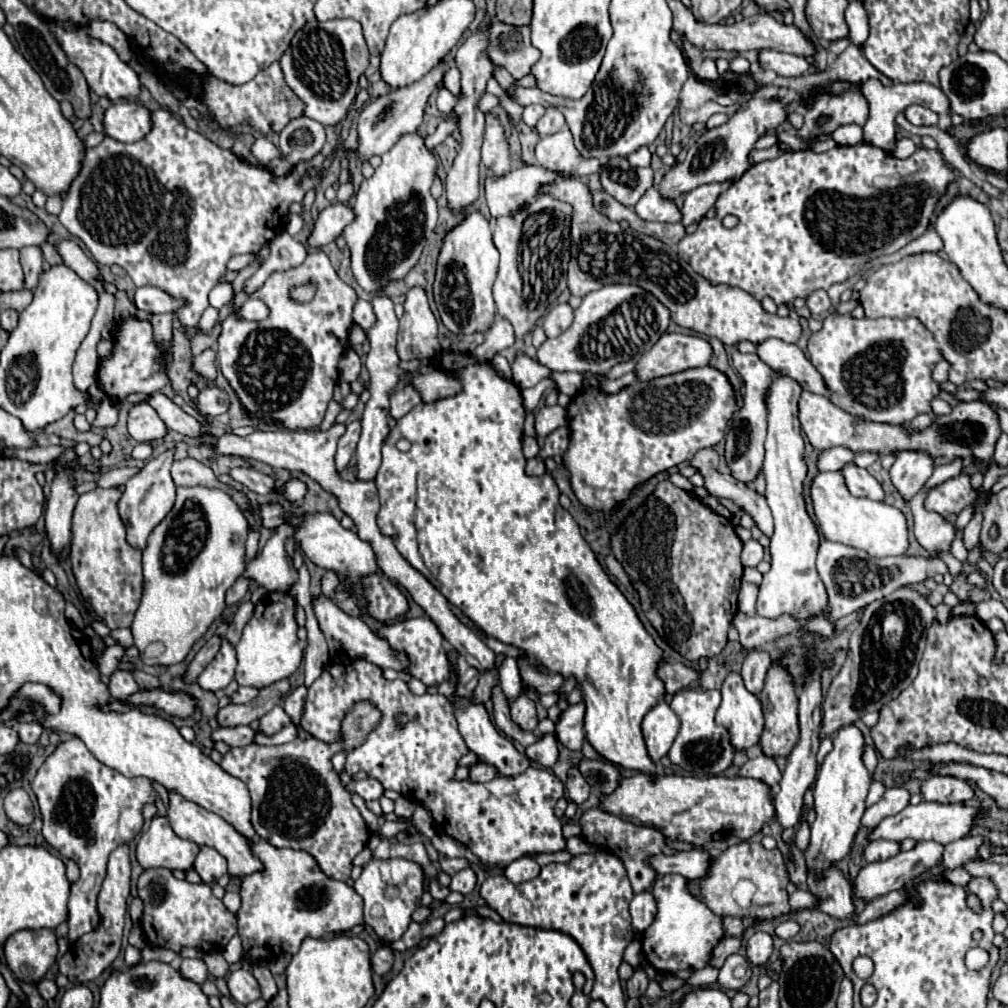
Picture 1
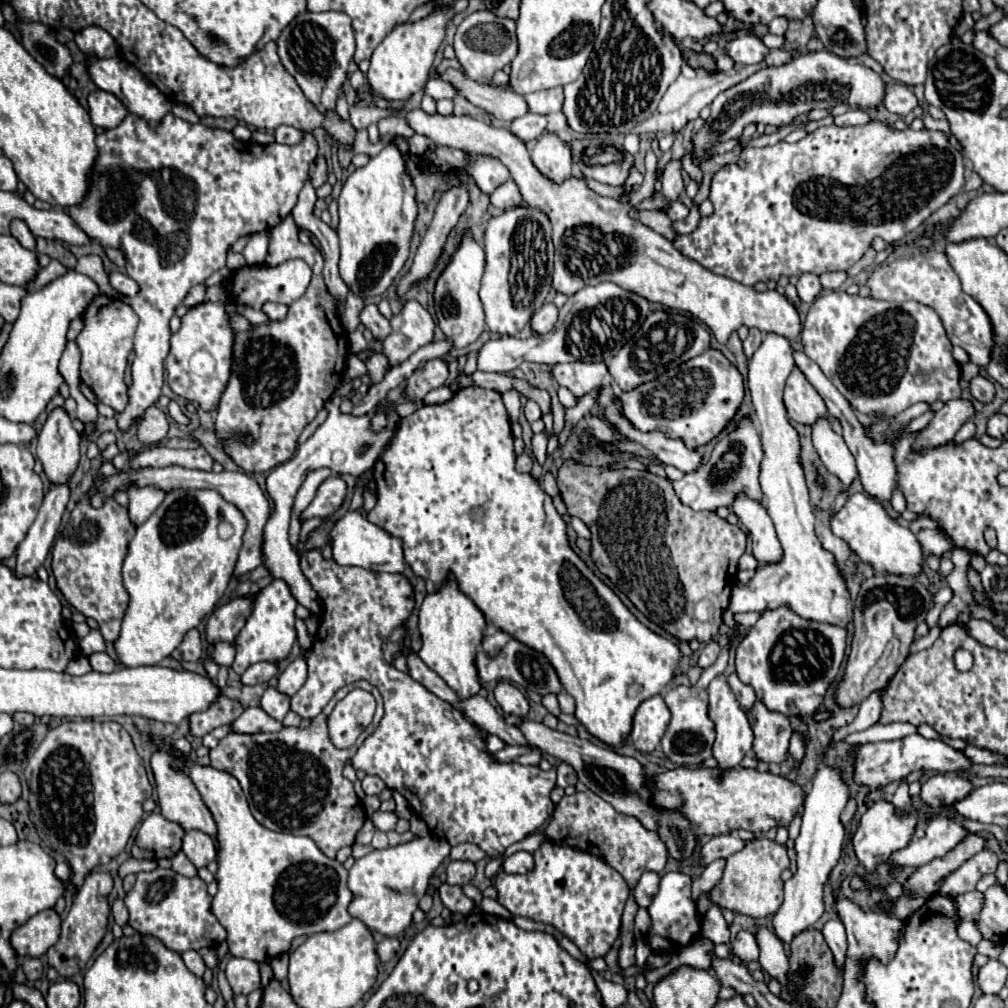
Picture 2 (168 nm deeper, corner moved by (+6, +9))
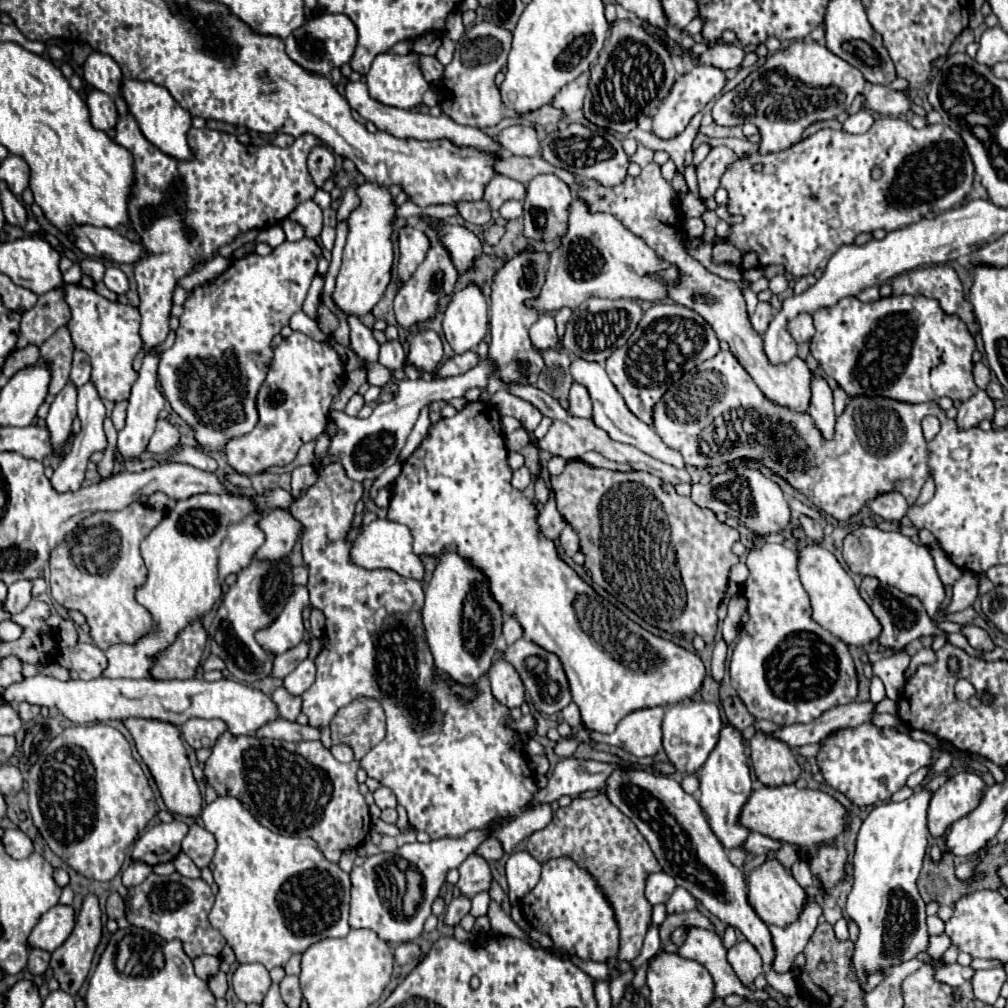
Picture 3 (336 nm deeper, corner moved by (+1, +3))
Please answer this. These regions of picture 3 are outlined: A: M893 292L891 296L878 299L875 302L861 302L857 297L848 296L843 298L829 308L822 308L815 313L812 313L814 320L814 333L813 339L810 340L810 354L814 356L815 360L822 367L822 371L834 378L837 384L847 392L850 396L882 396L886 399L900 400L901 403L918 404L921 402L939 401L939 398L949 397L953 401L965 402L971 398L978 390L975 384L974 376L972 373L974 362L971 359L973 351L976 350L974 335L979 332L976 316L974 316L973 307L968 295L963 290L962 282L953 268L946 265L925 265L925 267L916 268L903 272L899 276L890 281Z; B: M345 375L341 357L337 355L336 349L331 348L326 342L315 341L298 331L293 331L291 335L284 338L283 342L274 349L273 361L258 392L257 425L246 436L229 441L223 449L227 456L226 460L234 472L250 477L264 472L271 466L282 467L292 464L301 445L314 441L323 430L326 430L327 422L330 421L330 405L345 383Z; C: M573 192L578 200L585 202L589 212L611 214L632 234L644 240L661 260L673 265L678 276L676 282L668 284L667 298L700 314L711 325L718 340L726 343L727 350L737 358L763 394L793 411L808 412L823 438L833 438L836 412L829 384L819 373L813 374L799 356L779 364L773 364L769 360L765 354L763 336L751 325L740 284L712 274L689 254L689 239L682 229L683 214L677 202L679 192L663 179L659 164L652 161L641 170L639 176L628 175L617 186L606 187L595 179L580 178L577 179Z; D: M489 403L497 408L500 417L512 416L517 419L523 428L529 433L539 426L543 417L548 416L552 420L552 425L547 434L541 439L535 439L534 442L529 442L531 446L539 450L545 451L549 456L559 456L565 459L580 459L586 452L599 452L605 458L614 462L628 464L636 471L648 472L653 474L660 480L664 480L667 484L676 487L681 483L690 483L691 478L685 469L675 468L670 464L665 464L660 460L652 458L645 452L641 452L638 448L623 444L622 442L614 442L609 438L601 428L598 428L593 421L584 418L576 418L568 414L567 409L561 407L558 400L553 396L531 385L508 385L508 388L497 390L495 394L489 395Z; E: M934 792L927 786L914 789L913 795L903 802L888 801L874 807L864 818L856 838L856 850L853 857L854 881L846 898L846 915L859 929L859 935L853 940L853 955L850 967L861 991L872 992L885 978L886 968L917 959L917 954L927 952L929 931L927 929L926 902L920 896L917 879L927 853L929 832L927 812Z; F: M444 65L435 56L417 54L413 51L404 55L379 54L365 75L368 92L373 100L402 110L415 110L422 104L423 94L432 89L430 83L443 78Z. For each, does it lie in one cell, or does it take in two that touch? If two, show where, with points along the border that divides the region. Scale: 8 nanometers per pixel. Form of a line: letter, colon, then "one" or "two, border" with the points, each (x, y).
A: two, border (892, 295), (921, 294), (933, 297), (944, 311), (955, 314), (961, 319), (973, 335)
B: one
C: two, border (813, 374), (810, 377), (809, 384), (810, 398), (808, 401), (808, 411)
D: two, border (508, 388), (513, 394), (532, 403), (543, 416)
E: one
F: two, border (418, 54), (417, 64), (420, 73), (430, 82)

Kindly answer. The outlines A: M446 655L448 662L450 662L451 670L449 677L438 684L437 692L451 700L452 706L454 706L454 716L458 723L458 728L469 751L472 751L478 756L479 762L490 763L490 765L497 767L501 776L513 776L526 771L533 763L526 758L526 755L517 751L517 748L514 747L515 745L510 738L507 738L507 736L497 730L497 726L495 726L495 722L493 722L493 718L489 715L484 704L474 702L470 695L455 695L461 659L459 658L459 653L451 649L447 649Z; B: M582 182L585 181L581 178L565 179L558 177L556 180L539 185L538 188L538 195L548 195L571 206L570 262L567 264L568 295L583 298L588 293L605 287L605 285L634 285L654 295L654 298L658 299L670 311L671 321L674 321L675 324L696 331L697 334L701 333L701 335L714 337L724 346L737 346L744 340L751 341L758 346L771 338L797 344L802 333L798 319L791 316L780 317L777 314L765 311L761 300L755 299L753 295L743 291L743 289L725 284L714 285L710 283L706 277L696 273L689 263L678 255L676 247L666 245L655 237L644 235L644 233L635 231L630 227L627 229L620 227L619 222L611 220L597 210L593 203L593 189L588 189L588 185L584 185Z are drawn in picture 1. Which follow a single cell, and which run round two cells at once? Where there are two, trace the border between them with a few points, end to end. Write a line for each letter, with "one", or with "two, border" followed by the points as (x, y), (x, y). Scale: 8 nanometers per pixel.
A: one
B: one

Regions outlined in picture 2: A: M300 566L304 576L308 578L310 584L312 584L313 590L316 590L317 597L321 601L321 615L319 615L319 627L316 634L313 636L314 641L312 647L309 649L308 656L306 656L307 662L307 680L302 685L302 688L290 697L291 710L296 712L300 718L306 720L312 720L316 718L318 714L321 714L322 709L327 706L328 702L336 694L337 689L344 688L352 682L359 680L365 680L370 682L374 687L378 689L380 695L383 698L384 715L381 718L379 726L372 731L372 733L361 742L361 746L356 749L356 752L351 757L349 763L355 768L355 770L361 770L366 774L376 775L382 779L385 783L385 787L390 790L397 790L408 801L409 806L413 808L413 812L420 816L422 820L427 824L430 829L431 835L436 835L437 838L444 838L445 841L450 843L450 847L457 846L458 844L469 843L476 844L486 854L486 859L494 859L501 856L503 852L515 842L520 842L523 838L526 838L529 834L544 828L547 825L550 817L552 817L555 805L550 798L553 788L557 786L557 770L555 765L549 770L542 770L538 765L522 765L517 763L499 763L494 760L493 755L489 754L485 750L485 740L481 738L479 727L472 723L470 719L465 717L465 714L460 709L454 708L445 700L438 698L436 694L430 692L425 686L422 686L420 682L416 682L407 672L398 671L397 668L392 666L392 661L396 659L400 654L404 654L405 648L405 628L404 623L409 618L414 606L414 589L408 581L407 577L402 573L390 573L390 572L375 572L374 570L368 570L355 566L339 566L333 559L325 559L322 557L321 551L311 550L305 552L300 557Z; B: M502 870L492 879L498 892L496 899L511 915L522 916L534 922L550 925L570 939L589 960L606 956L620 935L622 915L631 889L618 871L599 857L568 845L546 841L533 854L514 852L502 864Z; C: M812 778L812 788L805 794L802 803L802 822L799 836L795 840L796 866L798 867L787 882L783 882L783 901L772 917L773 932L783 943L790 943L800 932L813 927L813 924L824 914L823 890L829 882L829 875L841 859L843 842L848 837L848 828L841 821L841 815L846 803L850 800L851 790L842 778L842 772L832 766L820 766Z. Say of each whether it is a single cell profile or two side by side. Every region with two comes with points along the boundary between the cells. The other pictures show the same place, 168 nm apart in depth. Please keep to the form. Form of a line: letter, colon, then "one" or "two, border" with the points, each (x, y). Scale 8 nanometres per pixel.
A: one
B: two, border (533, 854), (534, 865), (526, 873), (513, 874), (502, 871)
C: one

